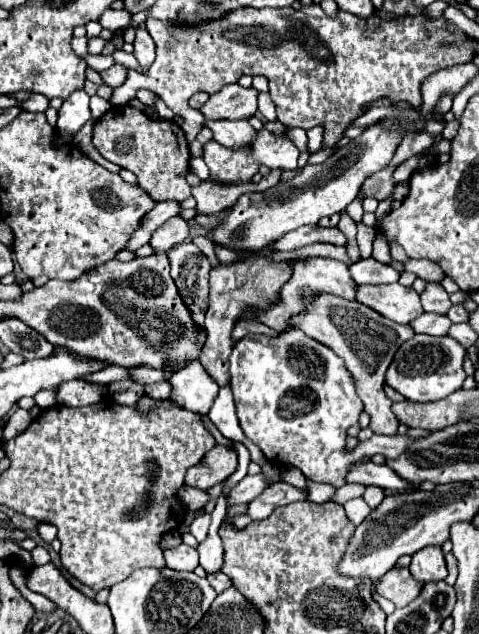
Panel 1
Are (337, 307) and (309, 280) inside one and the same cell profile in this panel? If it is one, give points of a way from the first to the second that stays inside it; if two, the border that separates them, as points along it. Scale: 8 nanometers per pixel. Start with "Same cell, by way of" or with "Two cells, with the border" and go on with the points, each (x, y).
Two cells, with the border (310, 298), (314, 295), (329, 293), (341, 298), (355, 299)

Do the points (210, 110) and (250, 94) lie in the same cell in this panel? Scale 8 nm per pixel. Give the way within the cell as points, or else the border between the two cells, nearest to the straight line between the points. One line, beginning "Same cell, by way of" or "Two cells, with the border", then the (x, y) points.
Same cell, by way of (236, 102)

